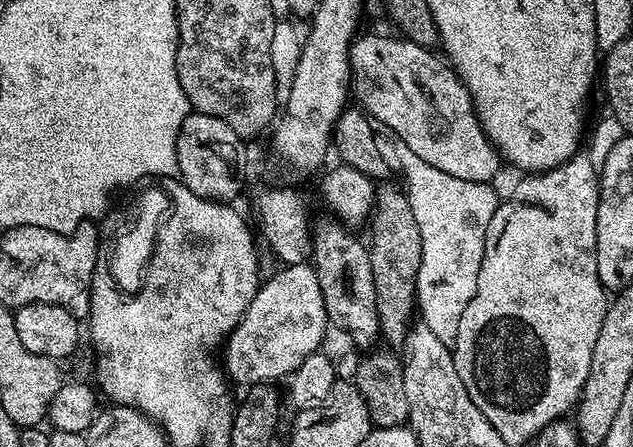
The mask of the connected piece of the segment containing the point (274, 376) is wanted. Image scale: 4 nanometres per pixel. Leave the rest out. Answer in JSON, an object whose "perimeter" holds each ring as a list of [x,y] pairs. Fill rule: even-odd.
{"perimeter":[[[304,262],[280,269],[280,272],[273,273],[268,280],[266,277],[260,283],[241,322],[231,331],[221,348],[224,373],[242,386],[279,382],[282,376],[283,379],[290,377],[309,354],[324,347],[323,335],[329,329],[329,321],[314,267]]]}

